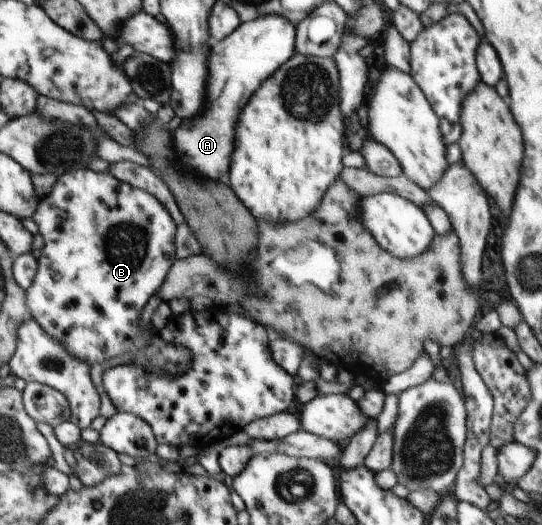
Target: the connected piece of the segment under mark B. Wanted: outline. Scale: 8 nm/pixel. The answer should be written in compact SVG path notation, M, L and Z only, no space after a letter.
M92 169L73 170L67 172L57 178L51 193L39 200L36 212L31 216L33 222L37 225L39 233L44 241L44 248L37 254L37 269L32 282L32 286L26 289L27 306L31 310L32 319L39 323L56 342L64 343L64 346L76 356L80 362L87 363L88 366L95 364L103 364L111 358L119 356L119 354L131 354L131 362L135 367L144 367L145 371L160 371L164 374L177 374L177 372L185 372L191 366L191 354L189 348L184 345L171 344L159 338L159 332L151 330L151 328L141 328L139 324L139 316L143 306L147 304L147 300L159 290L159 286L163 280L167 280L167 270L171 270L175 264L175 220L169 216L171 212L163 208L163 204L159 204L160 200L154 198L147 191L137 189L128 183L120 182L119 179L107 173L94 172Z

